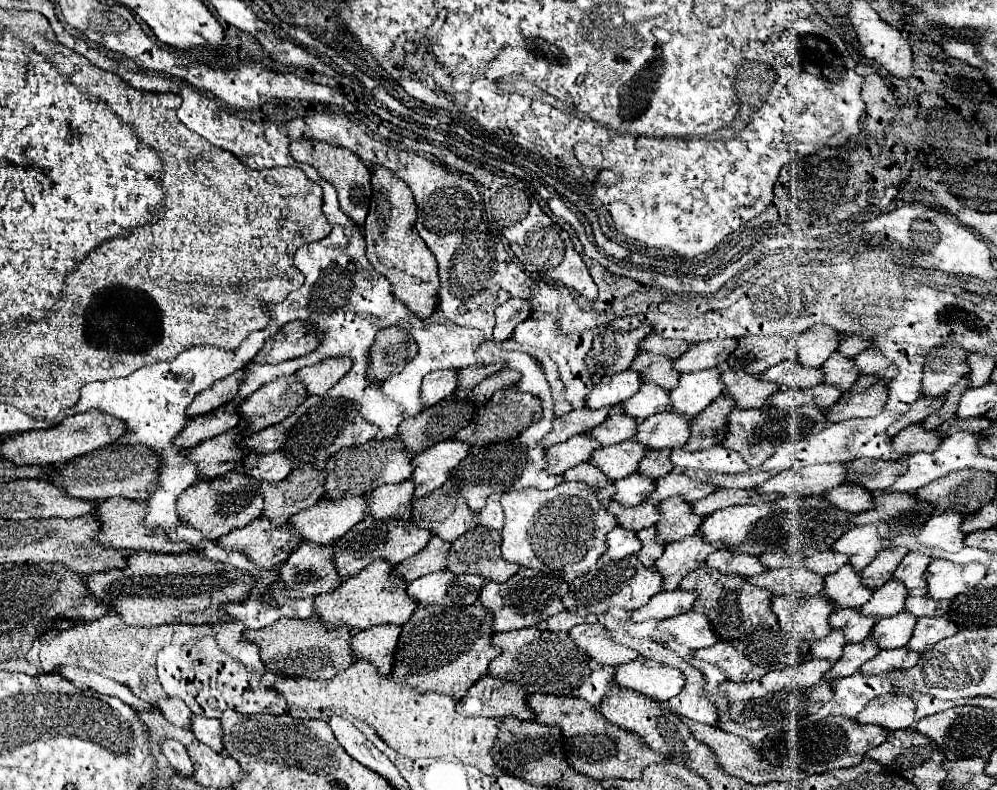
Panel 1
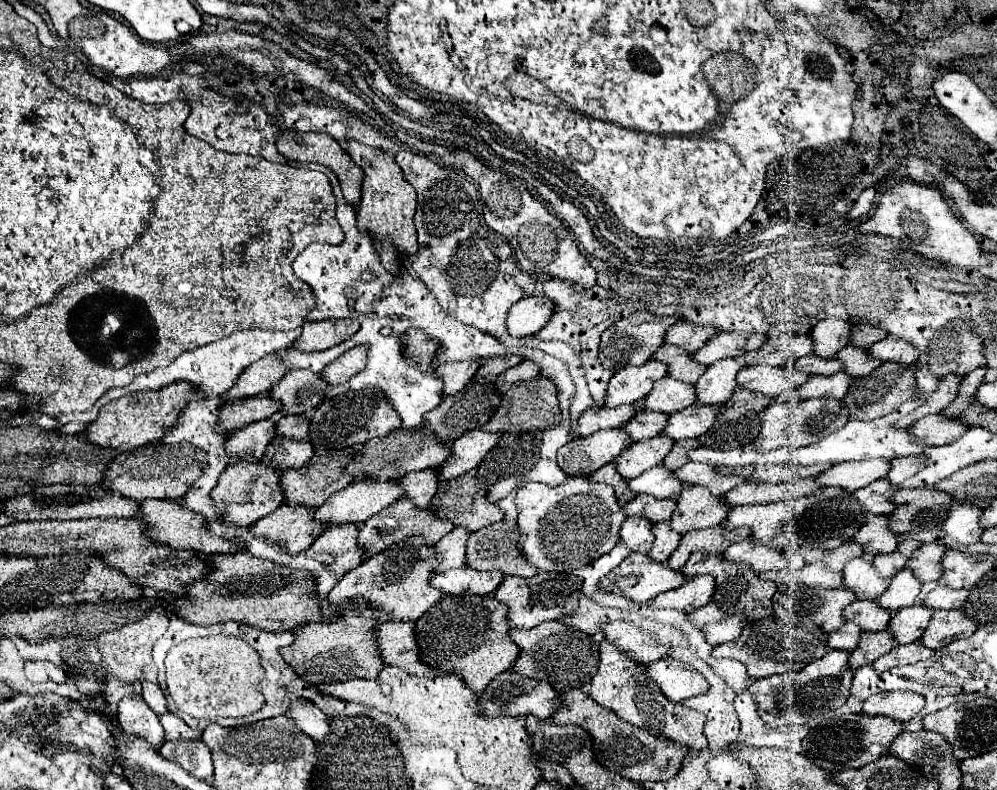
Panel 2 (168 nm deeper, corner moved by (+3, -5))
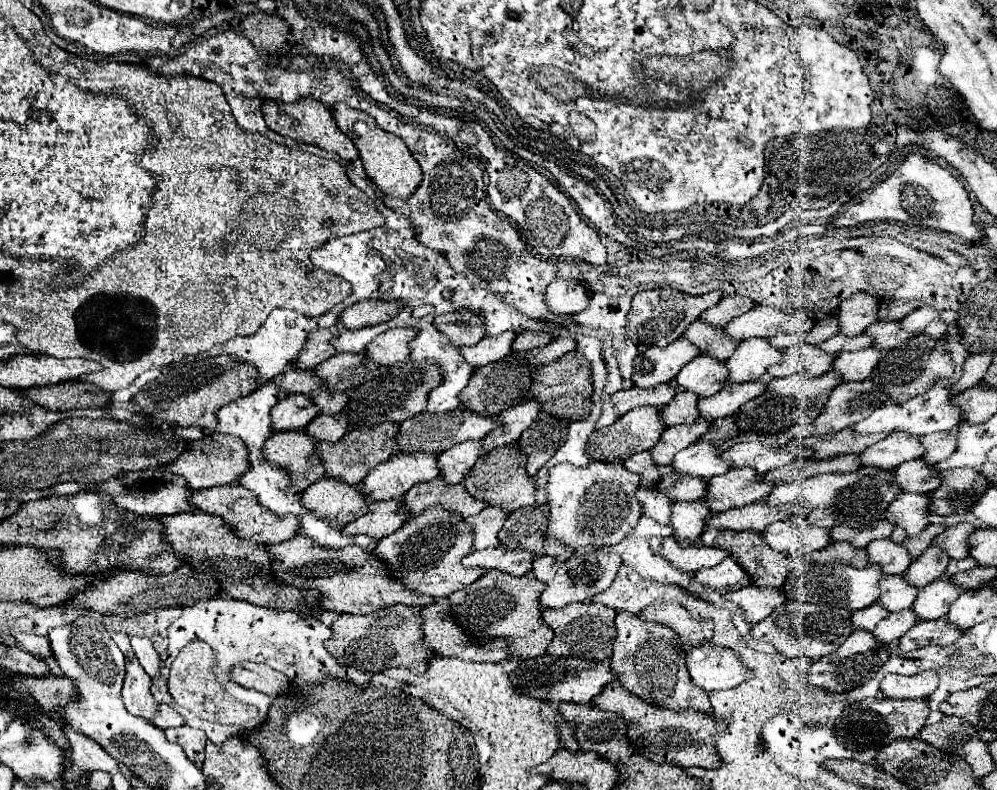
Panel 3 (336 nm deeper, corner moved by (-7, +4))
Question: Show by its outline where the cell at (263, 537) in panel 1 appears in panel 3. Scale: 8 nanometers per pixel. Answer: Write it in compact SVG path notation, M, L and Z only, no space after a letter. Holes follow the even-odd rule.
M320 478L312 486L308 486L302 492L302 502L318 518L324 518L328 522L328 526L346 526L348 522L366 514L366 506L368 506L368 502L358 494L358 486L348 486L346 482L340 482L334 478Z

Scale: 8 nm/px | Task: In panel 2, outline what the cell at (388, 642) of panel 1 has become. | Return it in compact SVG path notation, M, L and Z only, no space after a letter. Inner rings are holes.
M388 621L378 623L378 645L386 665L398 665L408 673L434 677L443 672L430 667L418 655L418 641L414 635L416 621Z

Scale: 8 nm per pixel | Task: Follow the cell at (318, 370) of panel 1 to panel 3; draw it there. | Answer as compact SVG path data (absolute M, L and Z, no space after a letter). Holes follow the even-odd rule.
M412 328L386 330L366 346L364 356L382 366L400 366L408 358L408 342L414 334L416 330Z

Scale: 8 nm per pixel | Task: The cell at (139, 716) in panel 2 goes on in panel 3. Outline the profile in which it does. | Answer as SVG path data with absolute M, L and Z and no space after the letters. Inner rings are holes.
M126 658L126 678L122 686L122 698L128 712L138 714L146 720L152 720L156 716L160 704L152 696L150 688L152 688L152 678L144 674L144 668L136 662L136 658L134 660Z

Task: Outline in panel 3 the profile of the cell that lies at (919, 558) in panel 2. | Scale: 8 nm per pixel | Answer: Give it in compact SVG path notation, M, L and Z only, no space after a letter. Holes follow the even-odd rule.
M958 524L952 528L946 528L940 536L934 538L934 546L940 546L940 550L946 550L948 558L966 558L968 556L968 546L966 540L970 536L970 532L974 532L972 524Z

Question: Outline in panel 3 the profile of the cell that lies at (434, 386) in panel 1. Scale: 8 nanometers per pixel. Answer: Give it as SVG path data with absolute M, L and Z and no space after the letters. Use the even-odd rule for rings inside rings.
M504 332L494 338L482 338L474 346L460 348L460 354L472 368L480 368L480 366L502 360L510 352L510 344L512 344L514 336L516 336L514 332Z

